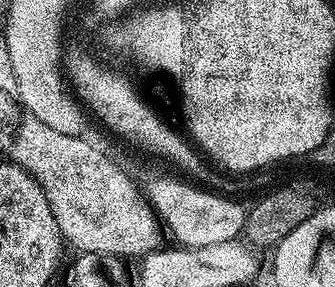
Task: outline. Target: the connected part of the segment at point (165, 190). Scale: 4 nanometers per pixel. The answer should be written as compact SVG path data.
M172 175L174 176L154 177L145 188L142 188L142 192L163 231L167 235L169 232L179 247L215 246L218 242L235 240L241 235L241 228L228 228L227 195L219 196L216 192L207 192L207 187L197 186L179 175Z

